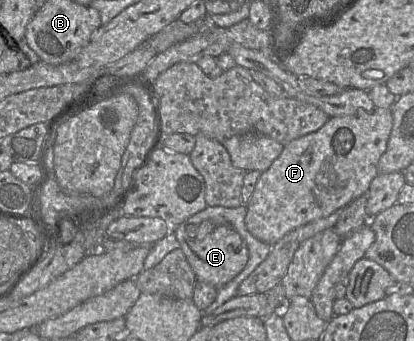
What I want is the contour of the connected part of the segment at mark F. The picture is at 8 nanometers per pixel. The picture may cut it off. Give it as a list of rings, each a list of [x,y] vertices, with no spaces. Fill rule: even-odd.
[[[375,108],[367,114],[330,117],[319,130],[289,142],[280,156],[264,172],[247,204],[247,230],[258,240],[274,245],[288,232],[314,220],[324,218],[367,194],[378,174],[378,163],[385,153],[393,116],[390,108]]]

